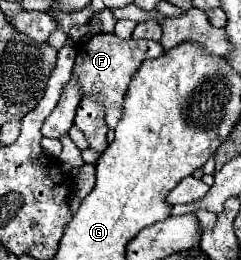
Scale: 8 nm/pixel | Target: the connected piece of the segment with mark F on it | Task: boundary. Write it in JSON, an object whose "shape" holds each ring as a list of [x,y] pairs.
{"shape":[[[96,34],[88,42],[78,46],[78,56],[72,72],[82,86],[82,94],[94,94],[106,106],[106,124],[114,130],[118,120],[122,118],[122,104],[134,74],[144,60],[160,58],[162,54],[162,44],[154,40],[120,40],[116,34]]]}

